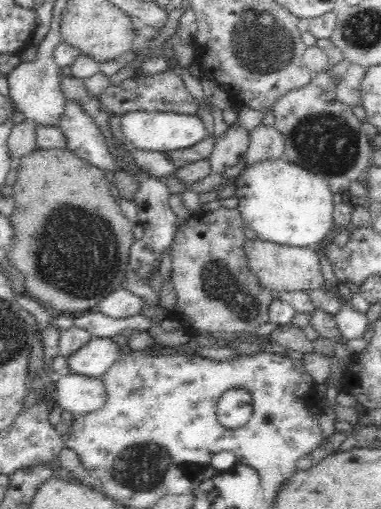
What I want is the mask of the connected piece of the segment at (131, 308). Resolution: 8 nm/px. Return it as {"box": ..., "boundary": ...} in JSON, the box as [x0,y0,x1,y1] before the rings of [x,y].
{"box":[95,287,160,318],"boundary":[[[122,287],[114,290],[114,292],[110,292],[95,307],[98,311],[112,318],[122,318],[142,312],[142,308],[147,303],[151,303],[151,305],[159,308],[159,299],[160,297],[158,296],[156,303],[153,303],[151,300],[136,296],[133,292]]]}

